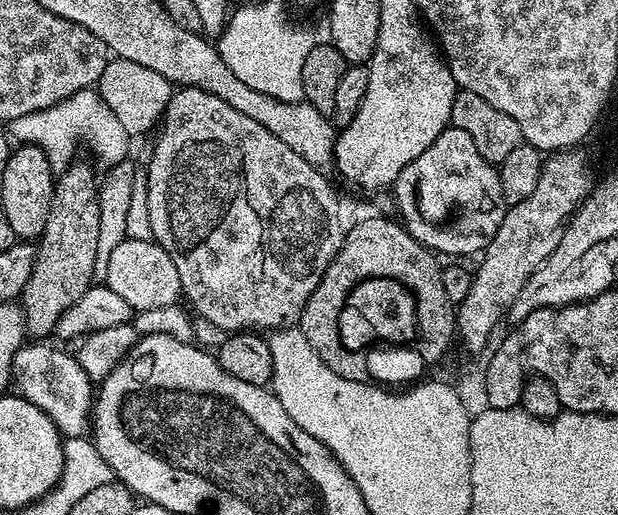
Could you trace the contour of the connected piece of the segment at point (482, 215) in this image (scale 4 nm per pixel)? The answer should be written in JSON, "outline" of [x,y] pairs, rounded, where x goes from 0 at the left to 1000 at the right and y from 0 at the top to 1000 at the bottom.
{"outline":[[[731,245],[715,254],[707,274],[701,274],[701,282],[694,282],[694,289],[681,297],[681,305],[662,313],[662,320],[649,328],[636,357],[638,371],[639,394],[646,400],[644,423],[652,439],[683,480],[712,497],[749,499],[743,495],[769,493],[773,497],[786,487],[804,445],[811,445],[811,429],[822,404],[817,383],[811,375],[806,330],[788,317],[785,305],[778,305],[778,297],[772,297],[772,282],[765,282],[765,266],[759,266],[752,250]]]}

